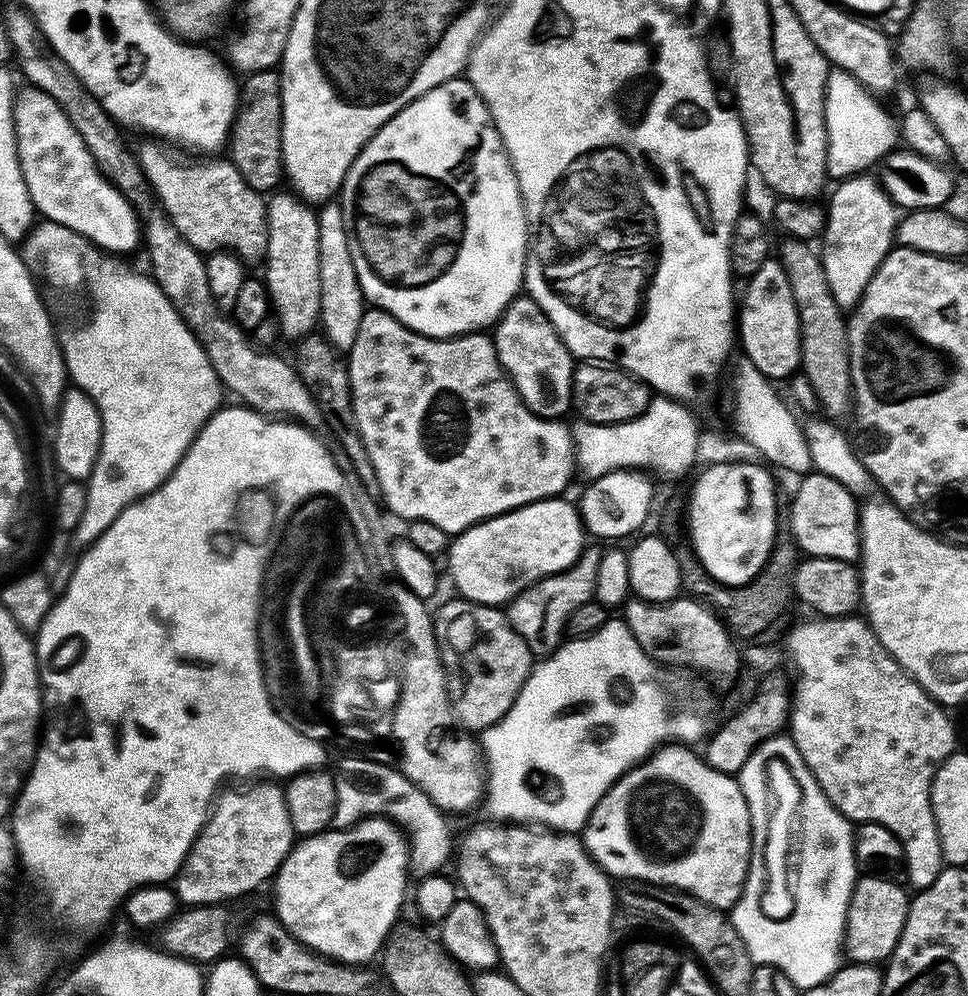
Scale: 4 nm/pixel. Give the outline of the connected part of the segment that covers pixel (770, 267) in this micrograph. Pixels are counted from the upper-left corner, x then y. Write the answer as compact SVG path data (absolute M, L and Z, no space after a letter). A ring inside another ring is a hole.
M769 258L745 284L744 301L738 304L739 347L744 347L743 355L769 380L787 381L800 368L800 323L786 270L779 259Z

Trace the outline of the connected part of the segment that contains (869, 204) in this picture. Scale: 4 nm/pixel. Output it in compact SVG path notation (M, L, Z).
M875 175L848 176L845 180L839 181L835 187L832 197L826 200L826 219L822 233L824 245L819 245L818 251L822 270L826 270L826 286L830 286L830 294L834 294L834 302L838 302L838 306L842 309L852 310L862 298L870 278L874 278L880 263L894 247L898 209Z

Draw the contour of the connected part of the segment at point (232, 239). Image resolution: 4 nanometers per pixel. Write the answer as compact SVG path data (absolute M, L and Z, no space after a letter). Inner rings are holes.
M144 138L138 147L138 159L144 177L148 180L148 186L156 197L156 203L163 208L164 213L178 226L178 234L190 242L202 254L210 252L233 252L245 262L263 261L268 250L268 205L265 197L254 191L238 174L238 170L232 164L231 159L216 160L220 158L200 158L192 160L187 164L180 160L181 153L176 150L170 150L167 143L161 142L156 138Z

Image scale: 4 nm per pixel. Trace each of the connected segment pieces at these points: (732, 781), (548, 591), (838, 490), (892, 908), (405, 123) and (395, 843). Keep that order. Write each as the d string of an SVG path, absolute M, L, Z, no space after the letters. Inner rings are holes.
M679 742L666 744L662 748L657 748L641 764L636 764L627 772L622 773L610 786L610 790L606 790L606 794L602 794L598 806L594 806L590 818L585 822L582 829L584 849L592 855L593 862L603 872L608 873L609 877L615 878L617 881L645 880L651 884L659 884L666 888L687 892L689 896L696 897L703 904L708 904L712 908L730 910L740 901L744 884L748 880L748 863L752 860L752 811L748 808L747 796L740 789L739 779L736 776L727 776L725 772L714 770L704 761L704 757L699 751L692 751L696 750Z
M586 550L578 558L578 562L574 562L574 566L570 566L564 572L542 578L537 584L522 590L522 594L518 594L506 605L510 626L514 626L518 634L522 634L533 657L550 656L565 643L570 614L574 614L578 606L594 599L594 578L598 574L599 561L599 551Z
M811 471L803 477L796 492L791 493L792 537L801 553L822 558L838 558L853 562L860 559L860 514L858 500L834 478L818 471Z
M864 874L857 879L850 906L846 914L846 926L844 927L844 947L843 955L854 964L875 964L887 961L892 951L896 948L898 938L902 934L902 926L906 922L908 913L909 893L904 893L896 885L897 881L892 878L885 878L879 874Z
M457 78L455 80L442 82L438 86L426 90L426 94L422 94L417 100L411 100L406 107L402 110L398 110L398 114L394 114L390 117L388 121L370 137L368 145L361 150L358 154L358 158L354 158L354 162L350 166L350 170L344 179L344 184L338 193L338 203L342 210L342 218L346 222L346 238L350 242L350 258L354 258L354 270L358 274L358 282L360 283L360 289L364 291L365 301L367 301L369 305L381 308L383 312L389 312L394 318L398 318L398 322L402 322L410 330L420 332L424 336L438 336L441 338L466 336L469 332L488 330L495 325L496 321L500 319L500 315L507 310L508 303L521 295L524 282L524 261L528 259L528 242L530 239L528 235L528 220L524 217L524 199L520 196L520 187L518 186L516 175L512 169L512 161L508 159L508 151L504 148L504 143L498 134L498 130L494 126L492 116L489 114L488 108L484 104L484 100L476 93L474 86L468 79Z
M382 816L360 820L351 828L297 839L274 877L274 915L293 938L321 956L339 960L341 964L367 965L372 962L368 960L381 955L394 931L392 923L404 904L404 891L410 881L409 855L410 845L400 825Z

